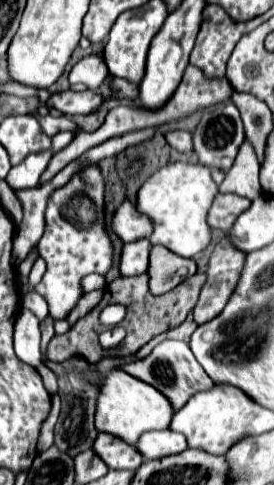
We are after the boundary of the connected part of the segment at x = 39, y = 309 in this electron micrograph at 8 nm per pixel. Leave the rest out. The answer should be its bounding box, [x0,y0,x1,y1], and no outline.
[22,290,48,320]

